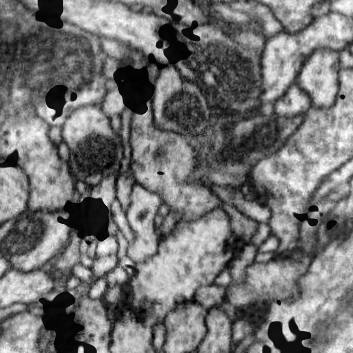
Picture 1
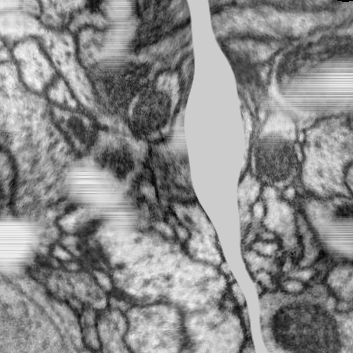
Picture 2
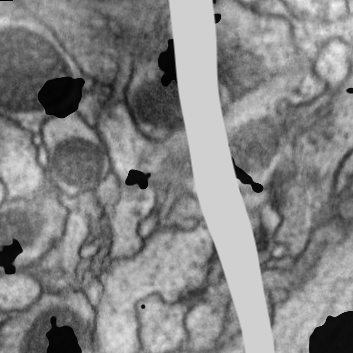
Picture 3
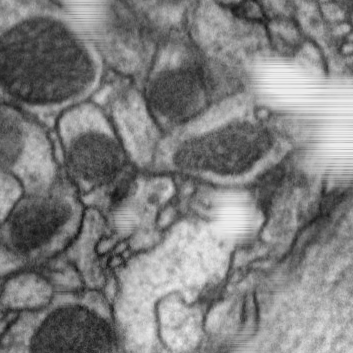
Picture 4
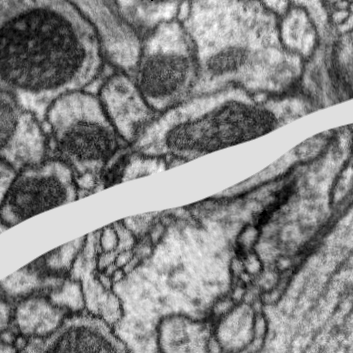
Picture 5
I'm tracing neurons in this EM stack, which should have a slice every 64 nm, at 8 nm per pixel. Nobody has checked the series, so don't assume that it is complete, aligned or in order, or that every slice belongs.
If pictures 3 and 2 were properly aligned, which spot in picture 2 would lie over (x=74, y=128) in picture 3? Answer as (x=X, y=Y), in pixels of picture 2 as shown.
(x=274, y=124)

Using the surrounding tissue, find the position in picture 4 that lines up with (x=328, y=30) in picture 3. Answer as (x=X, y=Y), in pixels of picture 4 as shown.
(x=301, y=34)

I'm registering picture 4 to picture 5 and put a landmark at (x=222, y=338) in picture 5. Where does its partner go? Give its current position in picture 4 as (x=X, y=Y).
(x=211, y=324)

